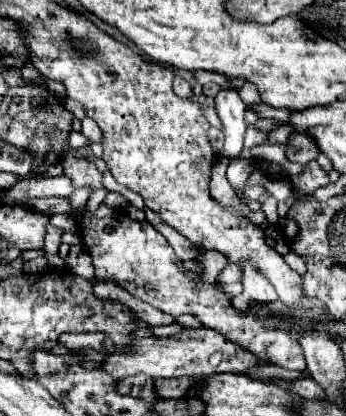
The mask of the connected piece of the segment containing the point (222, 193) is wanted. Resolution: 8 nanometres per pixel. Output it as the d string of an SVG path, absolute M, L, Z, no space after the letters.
M224 157L215 162L210 176L209 190L211 197L224 207L237 204L237 195L226 178L226 170L230 161Z

